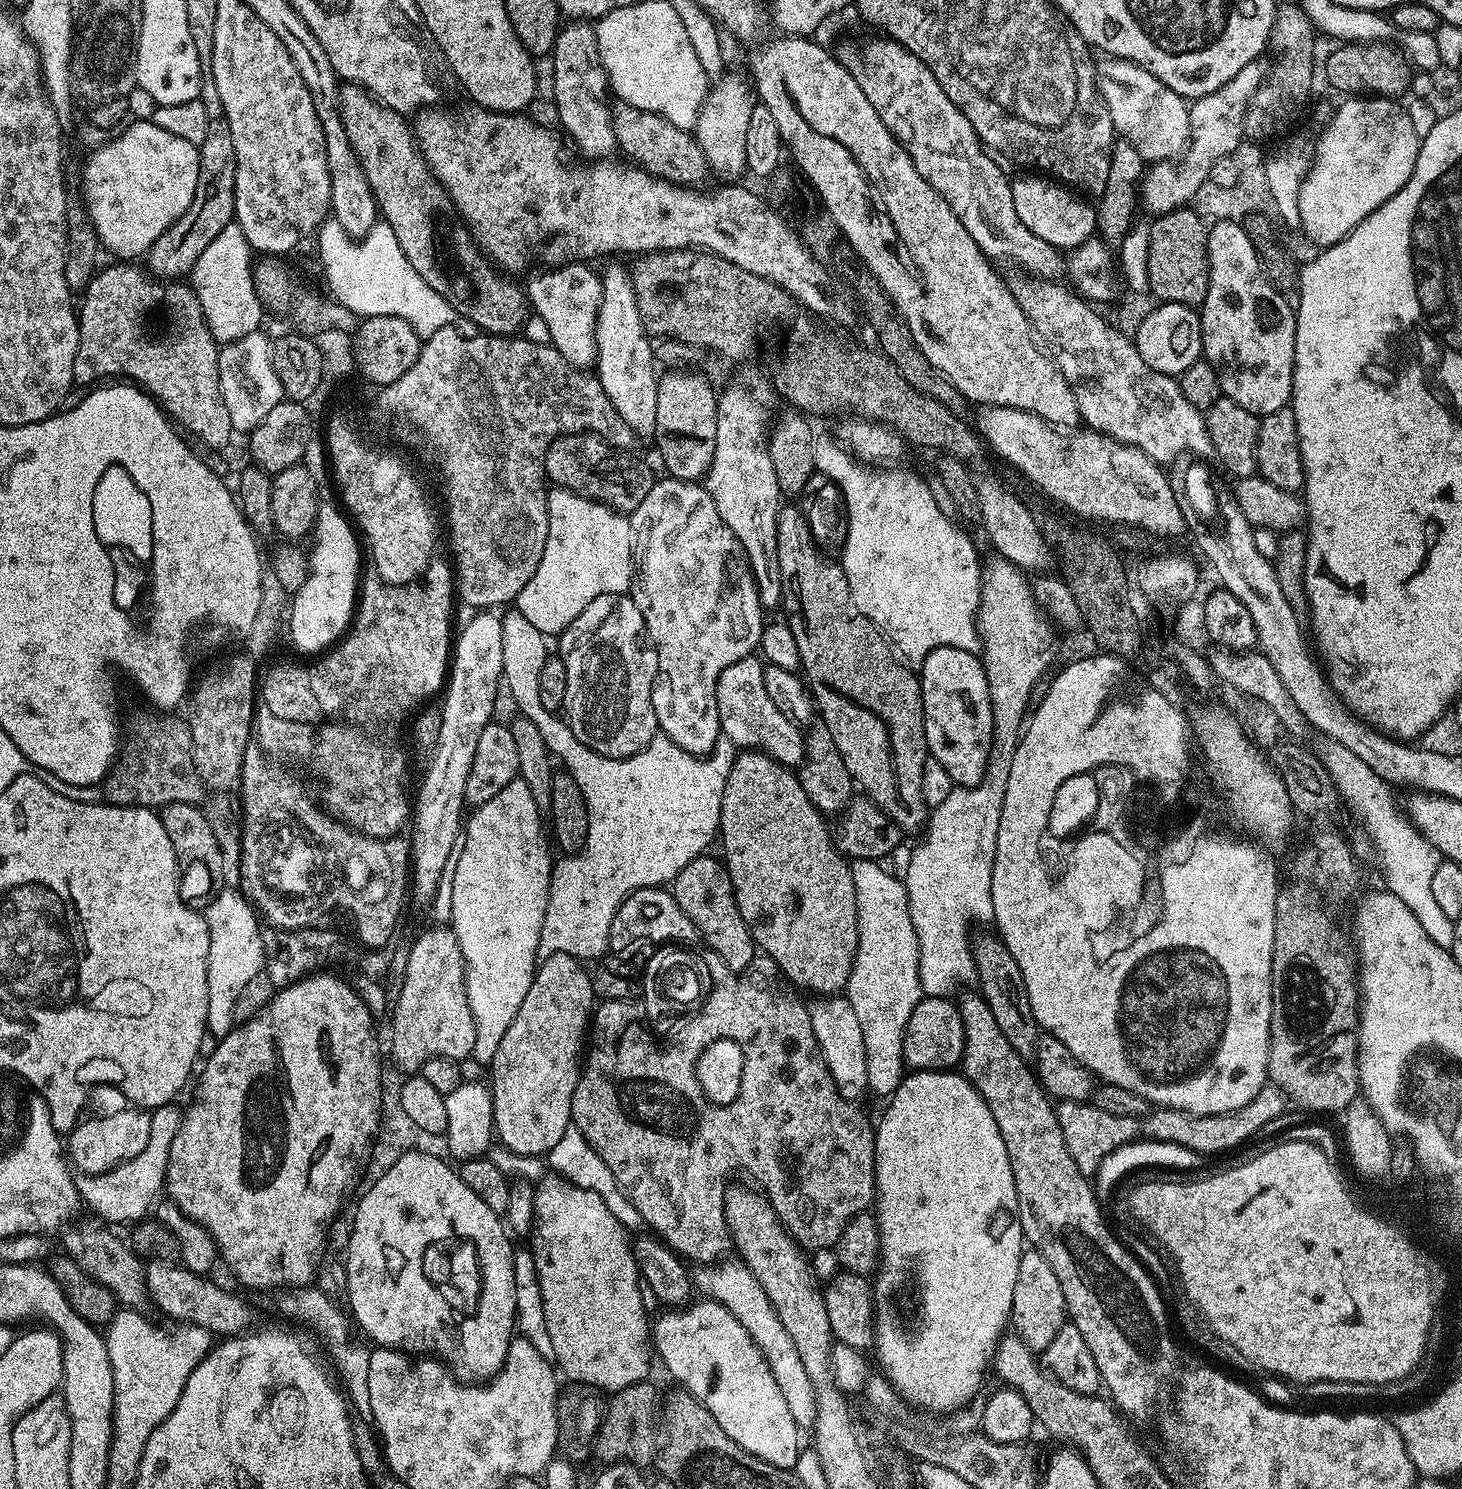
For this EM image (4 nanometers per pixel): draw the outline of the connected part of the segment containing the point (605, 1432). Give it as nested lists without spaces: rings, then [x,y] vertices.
[[[641,1382],[621,1388],[618,1392],[611,1393],[609,1402],[603,1409],[600,1418],[600,1429],[596,1431],[596,1443],[594,1445],[595,1459],[601,1460],[601,1465],[619,1464],[631,1462],[637,1466],[651,1465],[658,1452],[658,1428],[652,1425],[652,1415],[657,1415],[658,1400],[656,1404],[656,1388],[652,1382]]]

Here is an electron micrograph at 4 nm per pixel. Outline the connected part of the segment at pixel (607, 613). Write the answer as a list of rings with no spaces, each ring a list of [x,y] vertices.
[[[619,592],[618,594],[602,594],[602,598],[594,598],[594,602],[585,606],[582,614],[578,614],[578,618],[574,618],[574,622],[570,622],[570,626],[559,633],[559,640],[560,651],[558,651],[558,657],[566,666],[566,694],[562,712],[567,719],[570,730],[574,730],[574,734],[587,748],[603,756],[609,756],[611,760],[624,760],[627,756],[638,754],[658,735],[652,689],[656,686],[656,681],[660,675],[660,667],[658,666],[658,654],[652,646],[652,641],[648,639],[648,631],[644,625],[642,614],[636,603],[633,602],[631,595]]]

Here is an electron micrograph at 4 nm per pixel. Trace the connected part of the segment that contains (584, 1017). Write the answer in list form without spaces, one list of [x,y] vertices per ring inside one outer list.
[[[549,952],[539,961],[530,990],[526,990],[526,998],[522,998],[522,1006],[518,1006],[518,1014],[514,1022],[510,1022],[510,1030],[502,1034],[498,1054],[494,1054],[490,1065],[495,1135],[505,1149],[520,1156],[543,1157],[557,1145],[568,1124],[572,1123],[572,1099],[581,1073],[576,1064],[576,1048],[581,1034],[589,1031],[590,1017],[594,1012],[592,1000],[594,993],[589,969],[575,956]]]

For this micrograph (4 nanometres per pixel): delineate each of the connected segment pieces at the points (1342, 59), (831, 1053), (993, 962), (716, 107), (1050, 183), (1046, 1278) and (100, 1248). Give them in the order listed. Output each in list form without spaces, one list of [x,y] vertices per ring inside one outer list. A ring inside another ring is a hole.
[[[1353,41],[1353,42],[1346,42],[1342,45],[1339,45],[1338,48],[1334,52],[1330,53],[1326,64],[1322,66],[1322,72],[1324,68],[1324,76],[1327,80],[1327,82],[1338,92],[1342,92],[1344,96],[1360,96],[1363,94],[1375,94],[1387,99],[1397,99],[1400,98],[1400,95],[1402,95],[1404,92],[1405,94],[1411,89],[1411,82],[1413,80],[1413,69],[1411,66],[1411,63],[1407,60],[1407,57],[1404,55],[1403,51],[1401,49],[1398,49],[1395,45],[1391,43],[1388,43],[1387,41]]]
[[[828,994],[814,1000],[816,1001],[809,1003],[807,1007],[821,1056],[837,1084],[840,1095],[845,1100],[859,1101],[861,1099],[859,1096],[868,1092],[868,1079],[866,1078],[866,1042],[862,1042],[862,1026],[858,1022],[858,1017],[854,1015],[854,1006],[850,1006],[848,999],[840,994]]]
[[[999,935],[975,937],[972,944],[972,962],[975,979],[980,979],[978,991],[984,997],[986,1006],[990,1006],[990,1014],[998,1022],[1002,1034],[1006,1034],[1006,1042],[1014,1046],[1019,1056],[1032,1058],[1036,1055],[1036,1043],[1042,1029],[1036,1023],[1034,1010],[1030,1010],[1030,994],[1026,994],[1026,982],[1022,978],[1022,970],[1018,962],[1014,962],[1014,954],[1004,945]]]
[[[717,79],[709,87],[696,119],[694,138],[713,173],[728,176],[724,178],[740,178],[736,176],[745,175],[747,169],[746,134],[754,107],[754,96],[749,81],[747,84],[744,80],[724,79]]]
[[[1020,174],[1011,177],[1014,211],[1022,218],[1026,230],[1038,234],[1042,242],[1061,250],[1071,250],[1087,240],[1093,239],[1096,232],[1096,210],[1087,199],[1081,198],[1071,187],[1057,182],[1044,174]]]
[[[1026,1250],[1020,1259],[1018,1282],[1016,1283],[1016,1302],[1012,1307],[1011,1323],[1015,1335],[1032,1351],[1033,1354],[1043,1354],[1058,1332],[1066,1323],[1068,1307],[1062,1298],[1062,1286],[1058,1286],[1058,1274],[1050,1270],[1050,1262],[1042,1258],[1035,1250]]]
[[[107,1227],[71,1228],[63,1233],[63,1236],[65,1235],[63,1251],[67,1256],[78,1262],[78,1266],[82,1266],[82,1270],[90,1274],[90,1278],[94,1278],[99,1284],[106,1286],[106,1290],[114,1293],[117,1301],[125,1309],[143,1309],[145,1307],[143,1304],[149,1303],[150,1300],[145,1261],[137,1256],[125,1241],[123,1244],[114,1233],[107,1232],[112,1231]]]

